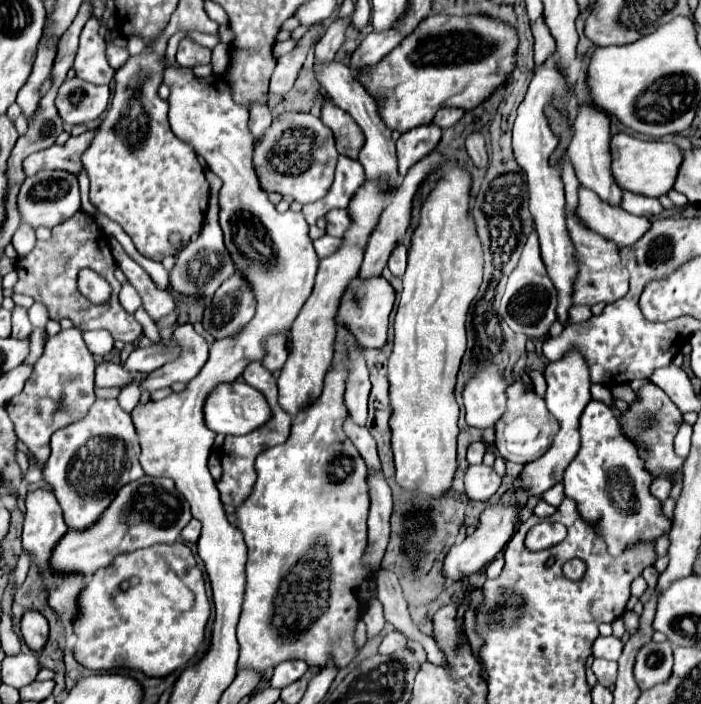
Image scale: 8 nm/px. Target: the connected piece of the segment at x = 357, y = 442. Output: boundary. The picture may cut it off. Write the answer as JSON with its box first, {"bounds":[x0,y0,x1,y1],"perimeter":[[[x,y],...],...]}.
{"bounds":[345,419,381,475],"perimeter":[[[351,419],[345,421],[345,433],[347,437],[353,441],[353,445],[359,449],[365,465],[367,465],[367,475],[373,475],[375,471],[381,471],[381,463],[377,457],[377,449],[375,449],[375,441],[369,435],[369,431],[365,427],[355,425]]]}

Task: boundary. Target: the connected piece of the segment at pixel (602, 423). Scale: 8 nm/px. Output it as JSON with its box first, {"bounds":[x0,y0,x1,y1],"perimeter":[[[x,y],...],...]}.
{"bounds":[563,399,671,557],"perimeter":[[[595,399],[589,401],[589,405],[581,415],[581,449],[567,467],[563,485],[565,485],[565,497],[573,499],[579,515],[595,527],[599,537],[607,543],[607,551],[611,557],[619,557],[625,549],[635,547],[639,541],[655,543],[661,535],[667,535],[667,531],[671,529],[671,519],[665,517],[661,501],[655,499],[649,491],[651,481],[653,475],[647,475],[647,469],[643,469],[643,459],[639,459],[637,447],[619,429],[619,423],[611,407]]]}

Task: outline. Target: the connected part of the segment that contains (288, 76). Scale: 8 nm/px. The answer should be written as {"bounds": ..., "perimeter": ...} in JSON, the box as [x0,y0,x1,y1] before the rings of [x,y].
{"bounds":[271,27,323,99],"perimeter":[[[323,27],[311,29],[307,35],[303,35],[303,37],[299,39],[299,45],[297,45],[291,53],[279,57],[277,67],[275,67],[275,73],[273,73],[273,77],[271,77],[271,95],[283,99],[283,97],[293,89],[293,85],[295,85],[295,81],[297,81],[297,75],[299,75],[303,63],[305,63],[307,51],[309,51],[309,47],[311,47],[311,39],[313,39],[319,31],[323,31]]]}

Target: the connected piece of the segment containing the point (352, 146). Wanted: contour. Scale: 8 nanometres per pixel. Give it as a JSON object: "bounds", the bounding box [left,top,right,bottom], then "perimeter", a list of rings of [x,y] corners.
{"bounds":[321,101,365,159],"perimeter":[[[325,101],[321,111],[321,121],[333,131],[337,151],[351,159],[357,159],[365,143],[365,137],[361,127],[351,119],[351,115],[347,115],[343,109],[333,107],[329,101]]]}

